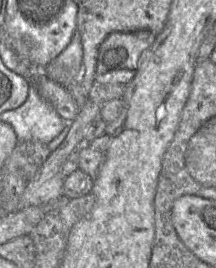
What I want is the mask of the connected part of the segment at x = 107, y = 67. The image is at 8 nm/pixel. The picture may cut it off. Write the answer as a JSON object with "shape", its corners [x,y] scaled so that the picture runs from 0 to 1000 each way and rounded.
{"shape":[[[685,112],[514,123],[458,175],[440,306],[583,321],[625,287],[657,201],[718,142]]]}

